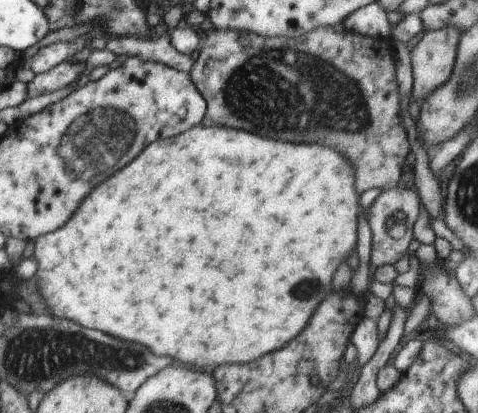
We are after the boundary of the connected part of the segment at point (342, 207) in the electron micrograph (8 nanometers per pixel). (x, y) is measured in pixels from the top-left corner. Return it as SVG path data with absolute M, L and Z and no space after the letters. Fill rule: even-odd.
M193 126L172 138L150 143L129 167L101 182L73 219L55 231L36 238L34 256L38 261L38 288L46 301L47 311L55 317L71 319L83 327L101 329L113 337L143 343L155 355L169 355L193 367L217 367L223 363L249 363L273 353L296 338L309 323L317 306L333 293L331 281L335 269L356 251L359 196L356 190L354 165L331 146L285 143L253 135L231 127Z

